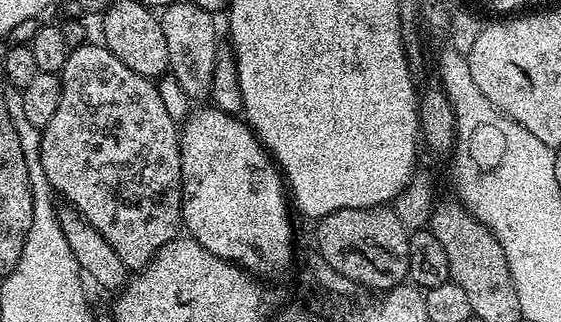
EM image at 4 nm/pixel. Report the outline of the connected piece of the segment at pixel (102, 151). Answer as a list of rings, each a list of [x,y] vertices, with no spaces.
[[[87,41],[84,43],[77,44],[71,50],[70,56],[66,58],[64,61],[64,69],[60,73],[60,78],[62,81],[62,92],[60,93],[60,105],[56,109],[56,113],[52,116],[52,121],[48,121],[48,125],[42,128],[42,140],[40,141],[40,161],[44,165],[44,173],[48,177],[48,181],[50,182],[50,186],[54,188],[55,192],[59,196],[62,195],[67,199],[69,206],[73,208],[73,210],[77,211],[79,215],[85,217],[90,224],[92,225],[92,229],[96,229],[100,233],[100,237],[104,237],[104,241],[108,241],[108,245],[112,245],[112,249],[116,253],[116,257],[120,257],[120,261],[124,261],[124,265],[127,269],[141,269],[146,266],[147,263],[150,262],[151,259],[154,258],[154,255],[161,247],[164,245],[168,245],[168,241],[172,241],[173,239],[179,238],[183,234],[184,224],[182,221],[182,145],[180,142],[180,127],[176,122],[174,124],[174,119],[170,116],[170,111],[166,108],[166,103],[162,100],[162,95],[160,92],[154,88],[155,84],[144,78],[140,73],[132,73],[132,69],[128,69],[128,65],[124,65],[124,61],[120,61],[120,57],[116,57],[110,52],[105,45],[101,42],[95,41]]]

